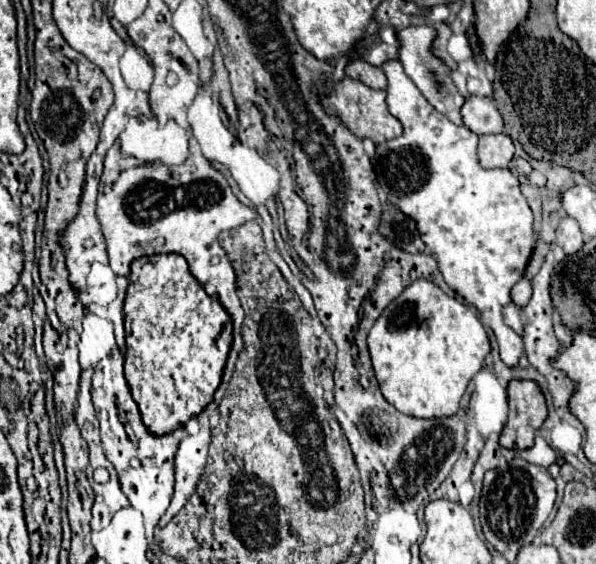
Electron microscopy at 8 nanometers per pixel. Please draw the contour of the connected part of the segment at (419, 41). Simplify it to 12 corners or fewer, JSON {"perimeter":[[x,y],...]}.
{"perimeter":[[437,30],[397,32],[399,62],[425,100],[461,126],[465,96],[433,52]]}

